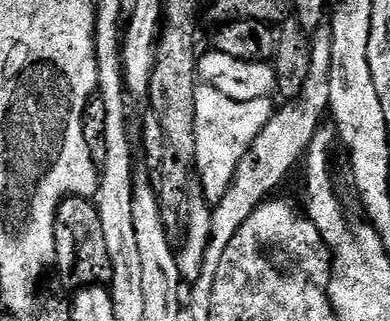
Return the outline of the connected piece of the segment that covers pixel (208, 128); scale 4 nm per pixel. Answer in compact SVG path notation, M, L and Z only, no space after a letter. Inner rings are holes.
M200 84L197 85L194 96L194 136L196 137L196 170L202 172L207 166L225 166L224 175L220 182L208 182L204 186L204 198L209 204L222 200L235 176L242 156L254 144L266 124L274 113L272 98L262 100L230 100L230 96L222 96L214 88Z

